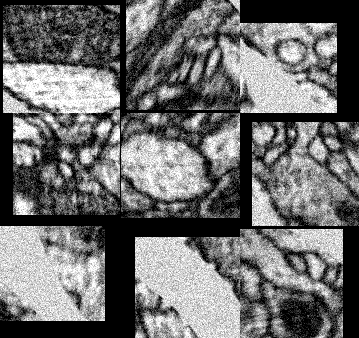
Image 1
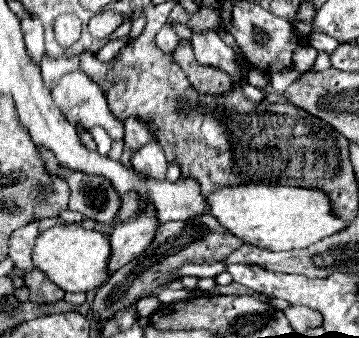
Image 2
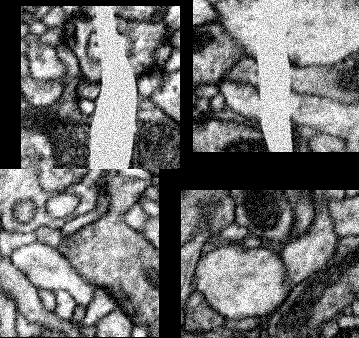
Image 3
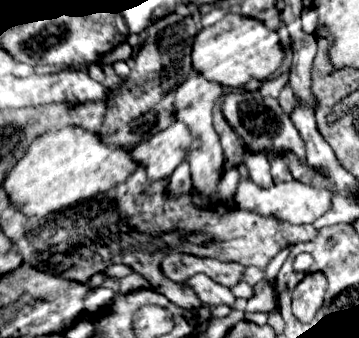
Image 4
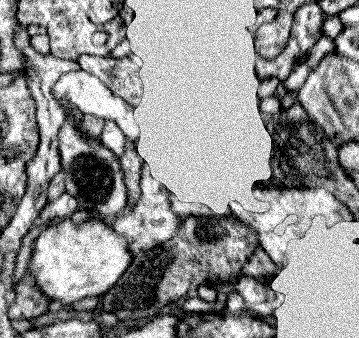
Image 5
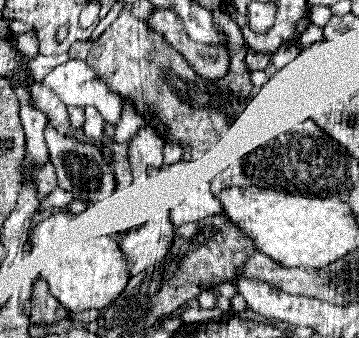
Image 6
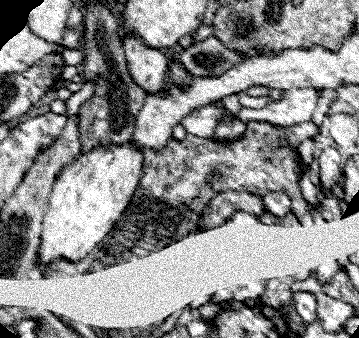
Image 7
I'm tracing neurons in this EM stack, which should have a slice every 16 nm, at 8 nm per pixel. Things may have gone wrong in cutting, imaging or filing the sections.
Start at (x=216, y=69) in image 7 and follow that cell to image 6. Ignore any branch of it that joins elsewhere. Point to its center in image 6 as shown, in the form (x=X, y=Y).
(x=83, y=169)

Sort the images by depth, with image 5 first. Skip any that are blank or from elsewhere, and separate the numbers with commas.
5, 4, 6, 3, 1, 2, 7

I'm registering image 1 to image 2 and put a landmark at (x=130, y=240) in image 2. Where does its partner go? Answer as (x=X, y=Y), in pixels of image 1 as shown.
(x=137, y=21)

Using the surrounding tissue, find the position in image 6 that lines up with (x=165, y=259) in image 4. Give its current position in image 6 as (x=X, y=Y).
(x=219, y=76)

